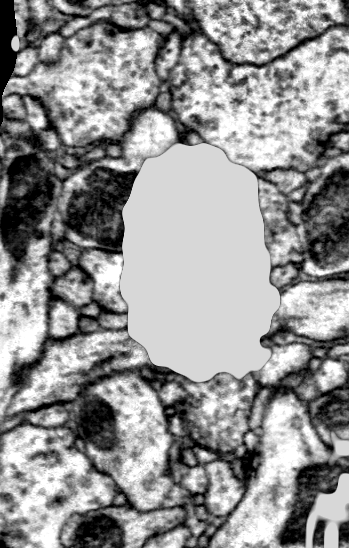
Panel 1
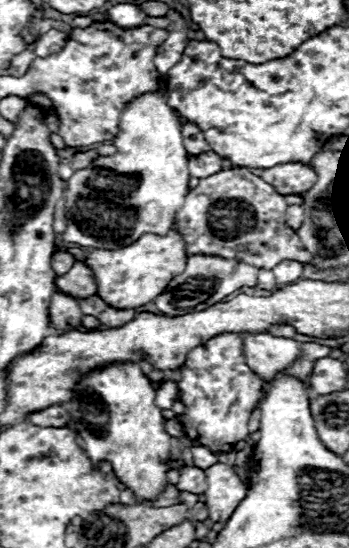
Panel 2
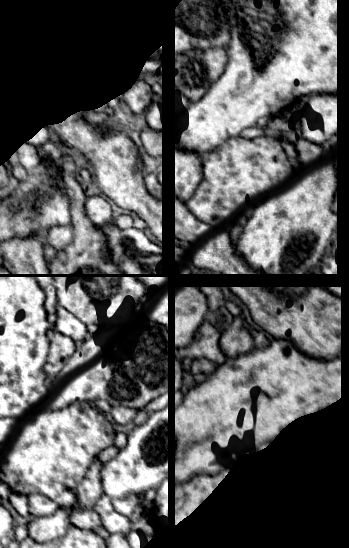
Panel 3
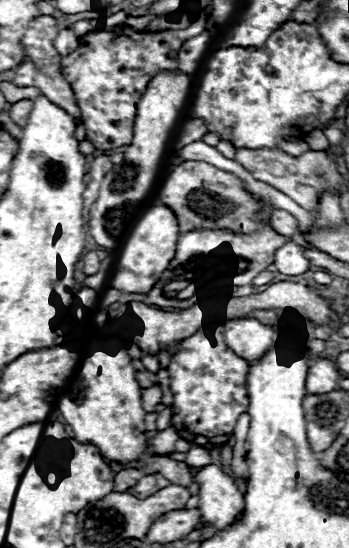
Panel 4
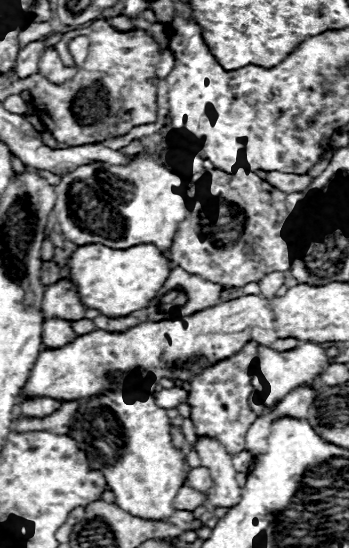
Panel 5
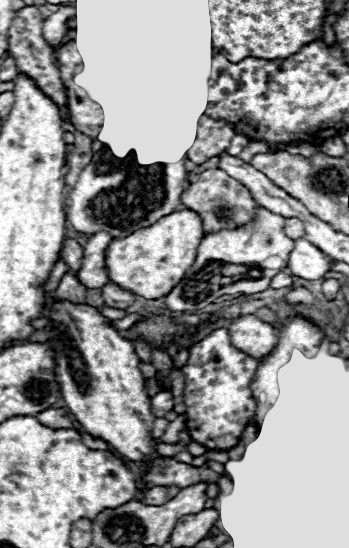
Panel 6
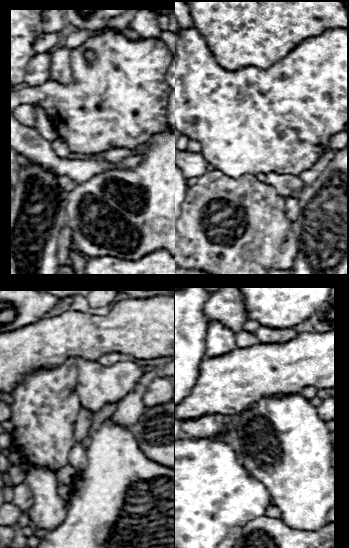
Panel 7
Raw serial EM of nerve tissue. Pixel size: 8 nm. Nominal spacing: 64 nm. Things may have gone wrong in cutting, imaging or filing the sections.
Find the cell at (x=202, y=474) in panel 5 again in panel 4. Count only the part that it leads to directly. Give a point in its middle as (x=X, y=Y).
(x=177, y=473)

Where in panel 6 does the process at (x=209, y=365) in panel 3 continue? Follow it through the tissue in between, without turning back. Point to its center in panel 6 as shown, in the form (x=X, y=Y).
(x=72, y=252)

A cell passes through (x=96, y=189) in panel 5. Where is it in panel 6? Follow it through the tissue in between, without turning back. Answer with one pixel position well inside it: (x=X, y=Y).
(x=140, y=175)

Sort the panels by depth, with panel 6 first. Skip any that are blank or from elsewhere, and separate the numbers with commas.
6, 4, 3, 2, 1, 7, 5

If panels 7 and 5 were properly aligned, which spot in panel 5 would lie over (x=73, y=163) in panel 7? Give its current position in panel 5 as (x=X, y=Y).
(x=62, y=153)

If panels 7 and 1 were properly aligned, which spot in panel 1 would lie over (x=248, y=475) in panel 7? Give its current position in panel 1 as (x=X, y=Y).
(x=89, y=462)

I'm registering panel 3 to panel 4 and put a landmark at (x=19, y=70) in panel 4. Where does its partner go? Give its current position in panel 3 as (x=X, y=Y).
(x=92, y=530)

